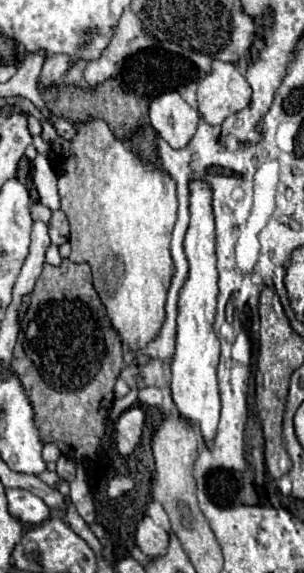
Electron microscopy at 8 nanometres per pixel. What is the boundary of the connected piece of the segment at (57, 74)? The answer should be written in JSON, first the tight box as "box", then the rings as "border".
{"box":[40,54,72,88],"border":[[[48,54],[48,56],[46,56],[46,62],[44,62],[44,66],[42,66],[42,72],[40,72],[42,86],[44,86],[44,88],[56,86],[56,84],[62,80],[64,72],[66,72],[70,66],[72,66],[72,62],[70,62],[68,56]]]}

